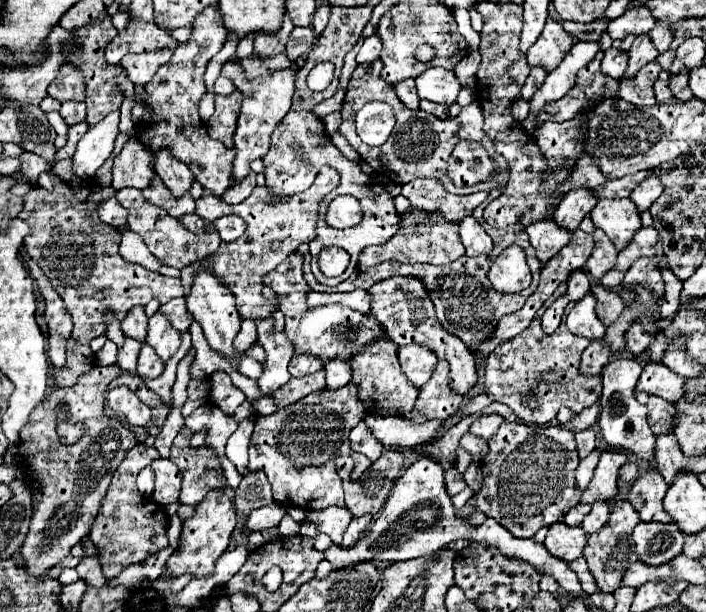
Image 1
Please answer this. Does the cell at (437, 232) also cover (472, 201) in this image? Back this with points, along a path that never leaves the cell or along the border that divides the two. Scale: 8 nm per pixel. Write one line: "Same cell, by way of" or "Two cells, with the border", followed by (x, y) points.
Two cells, with the border (411, 207), (415, 210), (423, 211), (423, 214), (439, 214), (440, 217), (443, 219), (443, 222), (448, 222), (451, 225), (459, 224)

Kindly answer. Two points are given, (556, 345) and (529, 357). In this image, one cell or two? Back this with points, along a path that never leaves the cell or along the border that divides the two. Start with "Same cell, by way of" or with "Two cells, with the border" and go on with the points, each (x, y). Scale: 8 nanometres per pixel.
Same cell, by way of (544, 351)

